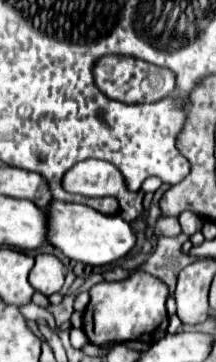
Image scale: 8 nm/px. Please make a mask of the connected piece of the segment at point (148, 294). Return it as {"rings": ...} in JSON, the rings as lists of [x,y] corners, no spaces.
{"rings":[[[133,270],[121,282],[101,282],[95,284],[91,290],[91,302],[83,312],[83,332],[93,346],[109,346],[121,342],[157,342],[167,332],[167,310],[165,300],[169,296],[169,288],[155,276]]]}

